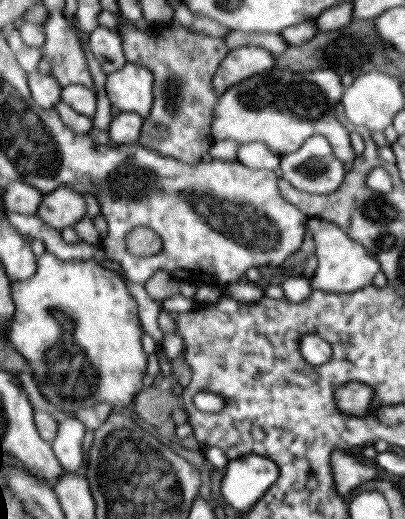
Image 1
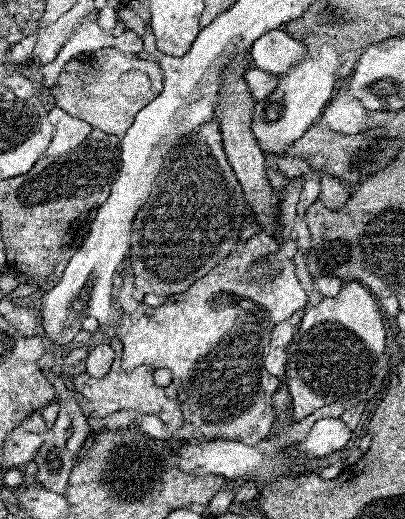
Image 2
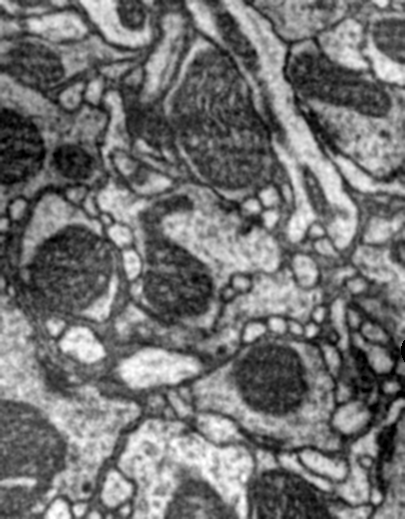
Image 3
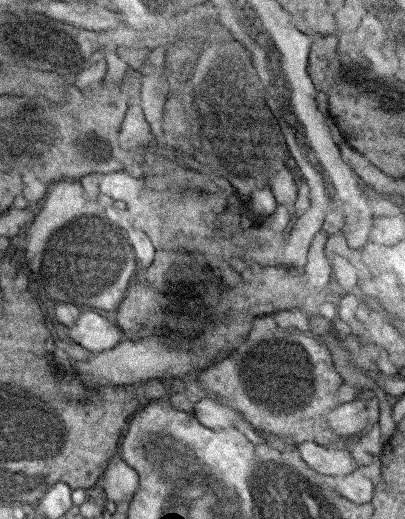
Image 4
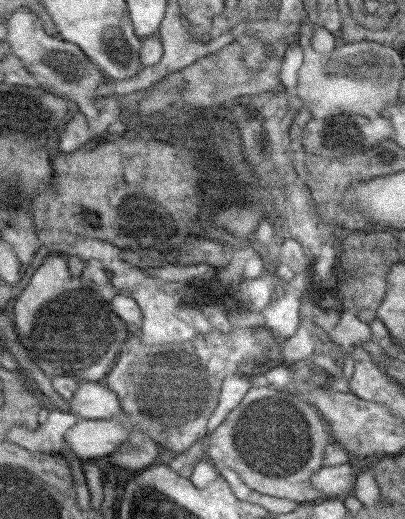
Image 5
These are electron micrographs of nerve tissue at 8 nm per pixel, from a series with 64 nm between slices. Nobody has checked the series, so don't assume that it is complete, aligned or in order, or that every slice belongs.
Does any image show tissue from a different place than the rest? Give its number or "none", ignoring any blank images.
1

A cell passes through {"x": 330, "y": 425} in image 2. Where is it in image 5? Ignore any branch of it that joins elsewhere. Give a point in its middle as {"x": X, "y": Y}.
{"x": 93, "y": 401}

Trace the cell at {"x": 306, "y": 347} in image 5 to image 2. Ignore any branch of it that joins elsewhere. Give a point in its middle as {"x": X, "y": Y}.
{"x": 99, "y": 362}

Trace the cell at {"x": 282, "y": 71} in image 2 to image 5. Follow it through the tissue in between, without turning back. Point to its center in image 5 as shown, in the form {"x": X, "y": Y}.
{"x": 147, "y": 5}

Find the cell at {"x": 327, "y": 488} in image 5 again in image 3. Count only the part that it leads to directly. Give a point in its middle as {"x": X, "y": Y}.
{"x": 354, "y": 418}

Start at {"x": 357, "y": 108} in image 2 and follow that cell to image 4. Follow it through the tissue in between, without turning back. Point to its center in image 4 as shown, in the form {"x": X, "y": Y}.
{"x": 86, "y": 18}

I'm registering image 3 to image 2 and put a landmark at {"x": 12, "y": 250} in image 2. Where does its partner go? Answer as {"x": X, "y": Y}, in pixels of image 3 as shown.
{"x": 393, "y": 159}

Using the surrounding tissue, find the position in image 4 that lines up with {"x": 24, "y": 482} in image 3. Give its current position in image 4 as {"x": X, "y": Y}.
{"x": 27, "y": 466}

